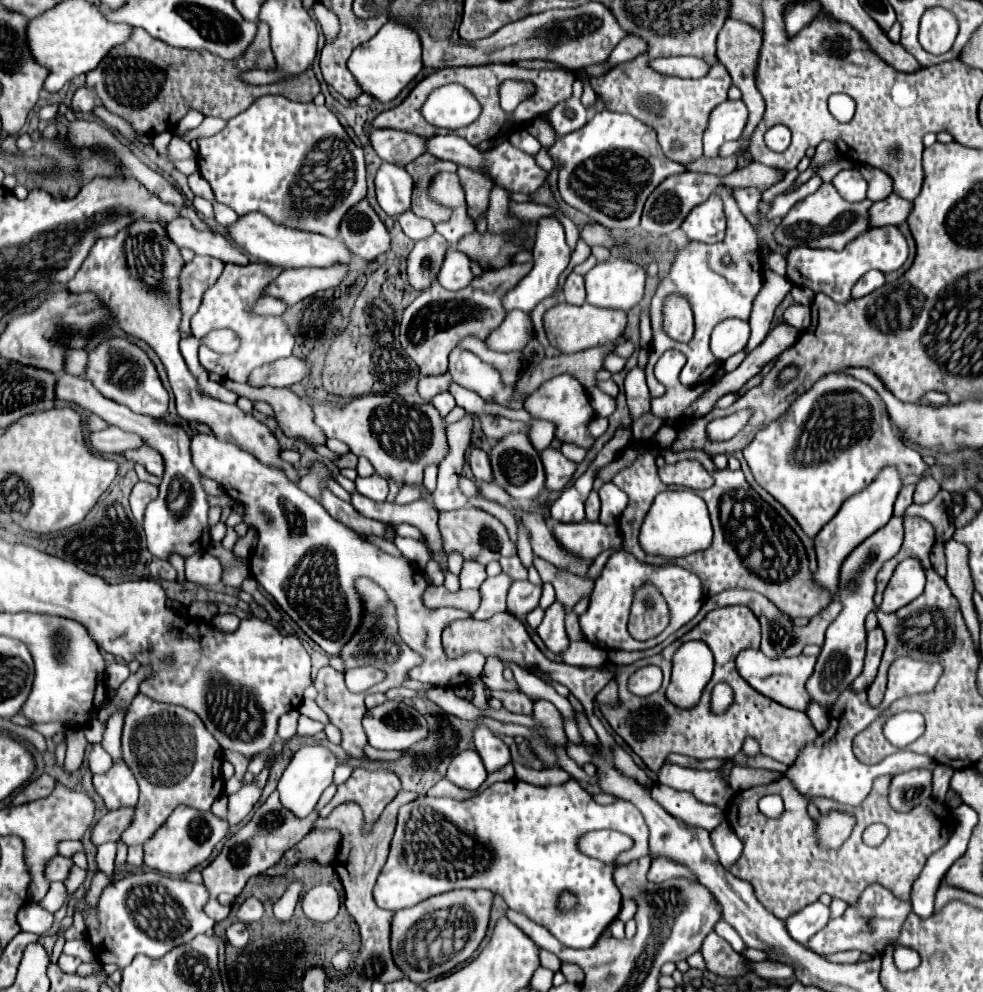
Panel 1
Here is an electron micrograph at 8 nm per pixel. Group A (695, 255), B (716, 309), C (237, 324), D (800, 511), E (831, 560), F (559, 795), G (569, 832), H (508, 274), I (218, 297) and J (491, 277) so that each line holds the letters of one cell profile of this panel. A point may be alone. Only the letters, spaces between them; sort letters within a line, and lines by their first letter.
A B
C I
D
E
F G
H J

